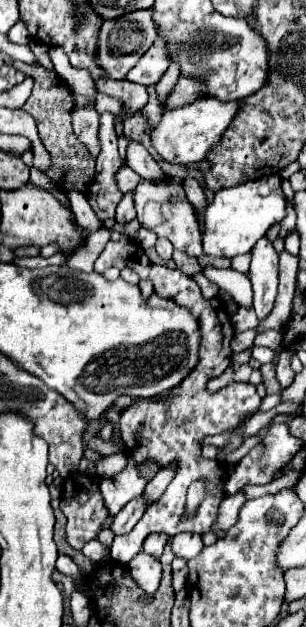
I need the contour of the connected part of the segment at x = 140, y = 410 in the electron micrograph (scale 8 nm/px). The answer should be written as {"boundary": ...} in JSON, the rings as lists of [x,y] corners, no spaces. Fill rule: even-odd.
{"boundary":[[[150,264],[148,280],[156,286],[156,292],[162,298],[174,300],[178,306],[188,308],[190,314],[196,316],[198,326],[200,326],[200,362],[178,386],[168,390],[166,398],[162,398],[162,400],[160,398],[136,398],[134,404],[130,404],[120,414],[120,432],[122,432],[122,438],[124,438],[130,458],[128,458],[128,466],[118,476],[110,478],[108,484],[100,484],[100,492],[104,496],[108,510],[120,510],[128,500],[132,500],[136,494],[140,494],[144,490],[146,482],[136,472],[136,466],[142,460],[154,458],[160,466],[166,466],[172,460],[178,462],[178,472],[176,472],[174,480],[168,484],[162,498],[148,508],[145,517],[140,519],[139,525],[136,525],[131,532],[114,538],[110,556],[112,556],[112,560],[124,562],[124,564],[128,564],[136,556],[136,552],[142,550],[142,542],[152,532],[164,532],[168,536],[174,536],[178,532],[192,530],[198,534],[206,534],[212,528],[212,524],[216,522],[216,516],[218,516],[218,502],[220,502],[220,492],[224,490],[226,468],[222,470],[222,466],[218,466],[214,460],[202,458],[200,440],[204,436],[220,434],[228,428],[238,426],[240,420],[248,418],[260,406],[260,396],[256,394],[256,386],[252,386],[248,382],[232,382],[214,394],[208,390],[208,382],[212,378],[220,376],[228,368],[230,354],[232,354],[230,340],[234,336],[234,328],[232,328],[226,308],[222,310],[222,302],[218,298],[206,300],[200,292],[200,286],[196,284],[196,280],[180,274],[180,270],[176,270],[176,268]],[[198,478],[206,478],[208,494],[204,498],[204,504],[200,504],[196,518],[184,520],[182,514],[184,514],[186,490]]]}

